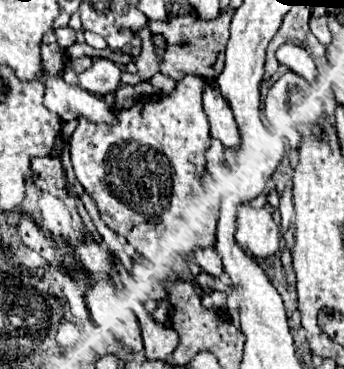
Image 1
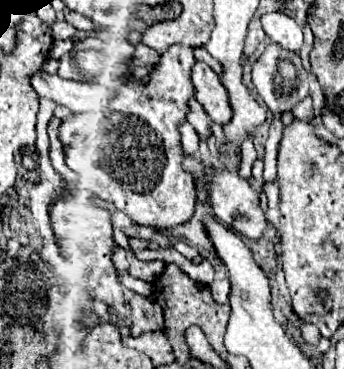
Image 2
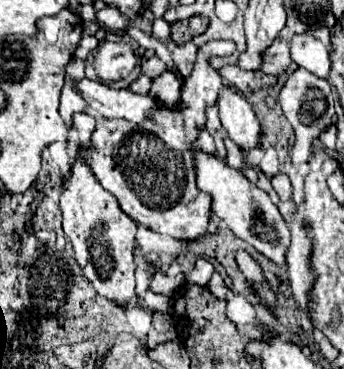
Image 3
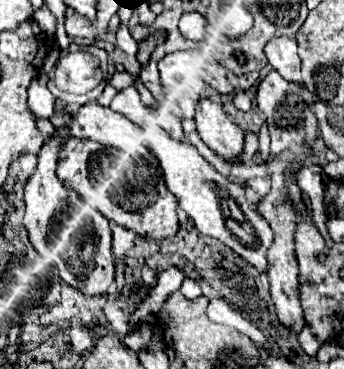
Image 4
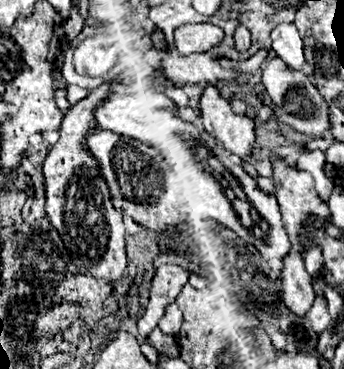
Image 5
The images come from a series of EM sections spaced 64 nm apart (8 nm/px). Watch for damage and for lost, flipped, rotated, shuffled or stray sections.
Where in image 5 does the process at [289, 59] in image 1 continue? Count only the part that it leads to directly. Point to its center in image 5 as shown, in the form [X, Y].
[287, 42]

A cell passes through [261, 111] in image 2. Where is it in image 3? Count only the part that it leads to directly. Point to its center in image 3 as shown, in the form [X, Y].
[265, 18]

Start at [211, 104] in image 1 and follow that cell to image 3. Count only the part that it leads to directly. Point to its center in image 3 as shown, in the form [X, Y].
[236, 117]

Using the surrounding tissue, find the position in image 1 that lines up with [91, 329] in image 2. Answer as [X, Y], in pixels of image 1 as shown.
[106, 350]

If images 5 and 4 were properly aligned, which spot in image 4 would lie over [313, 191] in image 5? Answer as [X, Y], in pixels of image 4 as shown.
[310, 209]

